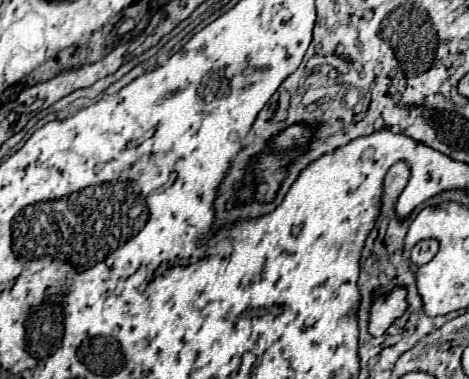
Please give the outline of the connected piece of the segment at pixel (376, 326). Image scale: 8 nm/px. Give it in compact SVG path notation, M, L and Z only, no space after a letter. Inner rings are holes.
M394 288L394 292L390 292L390 296L386 296L386 300L382 300L382 304L374 304L370 310L370 334L372 336L382 336L388 326L404 314L404 310L408 308L406 304L406 290L404 288Z

